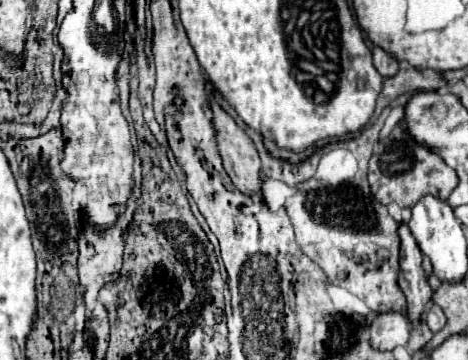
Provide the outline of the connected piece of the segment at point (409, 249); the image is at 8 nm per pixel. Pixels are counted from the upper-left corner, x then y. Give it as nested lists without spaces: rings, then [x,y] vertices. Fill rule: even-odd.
[[[399,222],[399,238],[401,238],[401,250],[399,250],[399,262],[401,262],[401,272],[399,272],[399,286],[407,296],[409,308],[407,308],[407,318],[409,322],[419,322],[423,308],[433,296],[433,290],[427,282],[427,276],[421,266],[421,250],[417,246],[417,240],[413,238],[409,226],[405,222]]]

